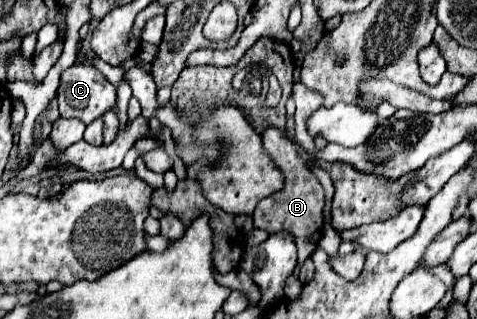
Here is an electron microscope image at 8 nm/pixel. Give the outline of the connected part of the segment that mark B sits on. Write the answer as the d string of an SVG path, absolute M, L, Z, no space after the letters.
M268 126L262 134L264 150L270 152L274 162L278 162L278 168L286 176L286 186L278 194L272 194L270 198L264 198L258 202L254 210L254 226L262 228L270 234L290 230L296 236L296 246L298 246L298 264L302 266L304 260L316 250L318 240L322 236L322 210L324 210L324 188L320 186L318 178L310 172L306 160L294 150L290 140L282 136L278 128Z

